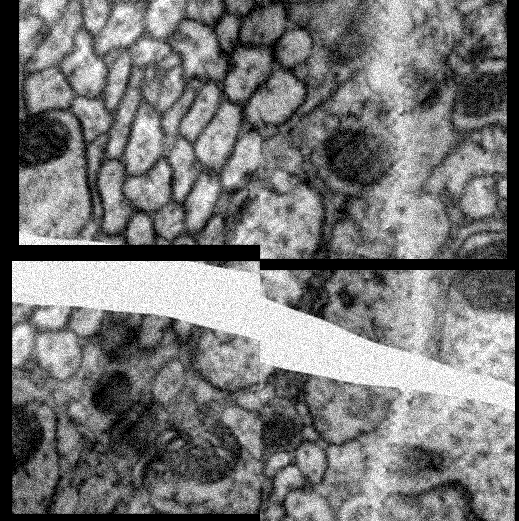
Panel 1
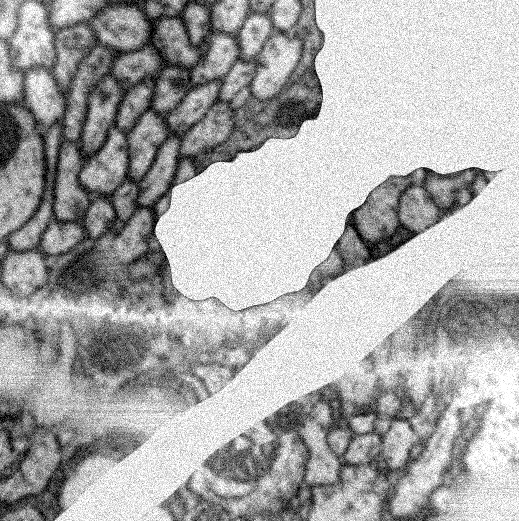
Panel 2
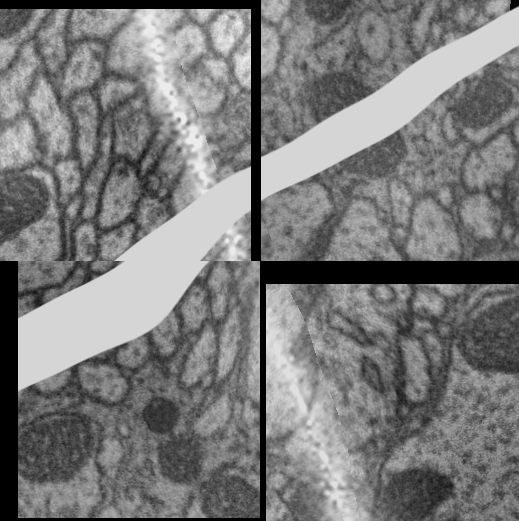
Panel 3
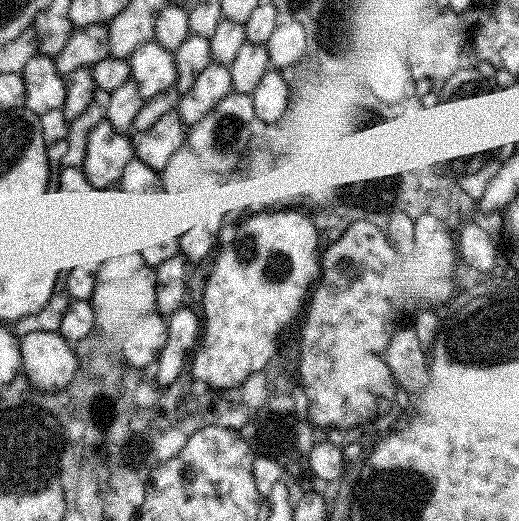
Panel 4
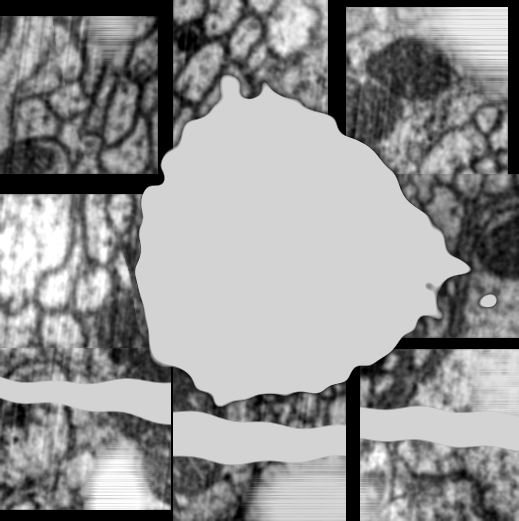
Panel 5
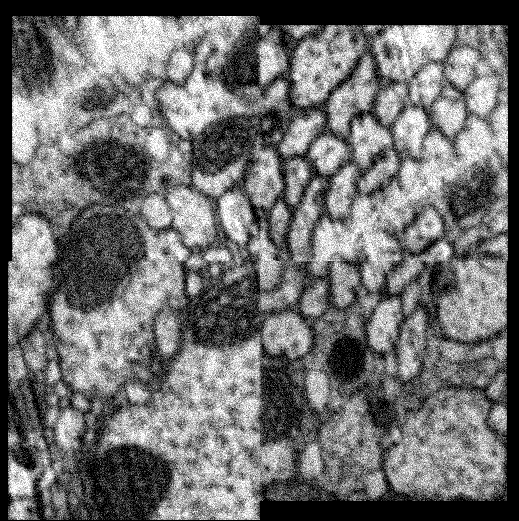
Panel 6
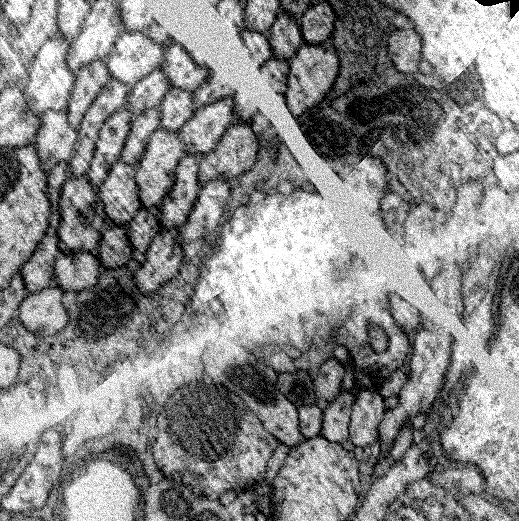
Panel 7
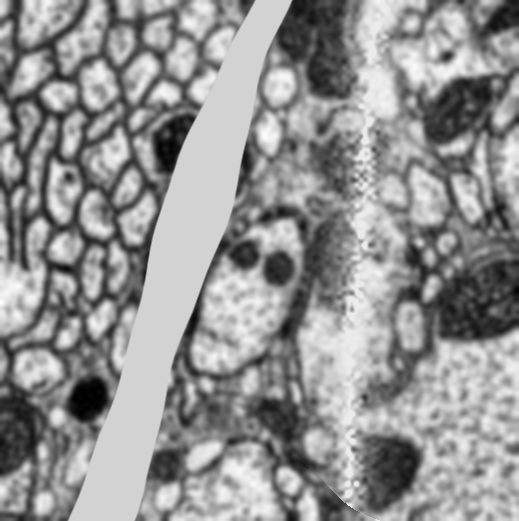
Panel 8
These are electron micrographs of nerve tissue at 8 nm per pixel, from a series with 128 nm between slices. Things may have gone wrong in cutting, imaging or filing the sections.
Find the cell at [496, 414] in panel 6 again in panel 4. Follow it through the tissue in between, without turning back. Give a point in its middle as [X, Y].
[265, 473]

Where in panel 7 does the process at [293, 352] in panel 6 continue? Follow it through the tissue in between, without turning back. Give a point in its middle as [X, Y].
[43, 313]

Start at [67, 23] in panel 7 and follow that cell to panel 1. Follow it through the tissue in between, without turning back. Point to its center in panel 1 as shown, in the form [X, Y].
[98, 6]

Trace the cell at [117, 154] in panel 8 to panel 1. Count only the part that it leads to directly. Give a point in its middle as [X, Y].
[206, 104]

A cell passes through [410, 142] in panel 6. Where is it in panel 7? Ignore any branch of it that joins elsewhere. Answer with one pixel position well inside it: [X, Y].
[230, 12]

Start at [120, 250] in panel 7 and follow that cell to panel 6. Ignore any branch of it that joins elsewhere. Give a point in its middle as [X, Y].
[345, 279]

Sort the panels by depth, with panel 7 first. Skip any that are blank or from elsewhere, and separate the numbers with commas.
7, 2, 5, 1, 3, 4, 8, 6

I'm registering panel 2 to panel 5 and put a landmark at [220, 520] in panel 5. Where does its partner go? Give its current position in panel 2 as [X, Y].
[272, 511]

